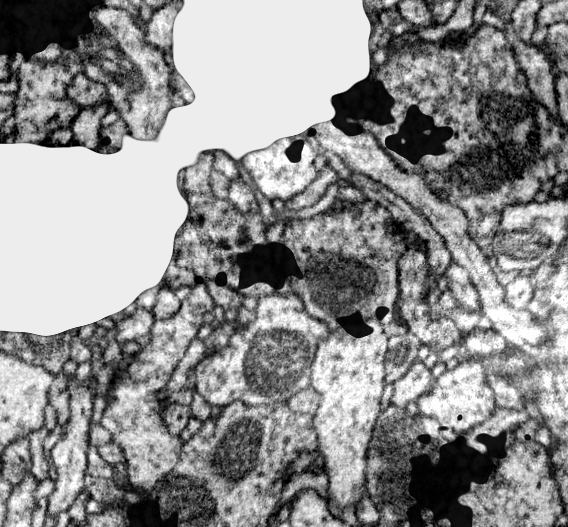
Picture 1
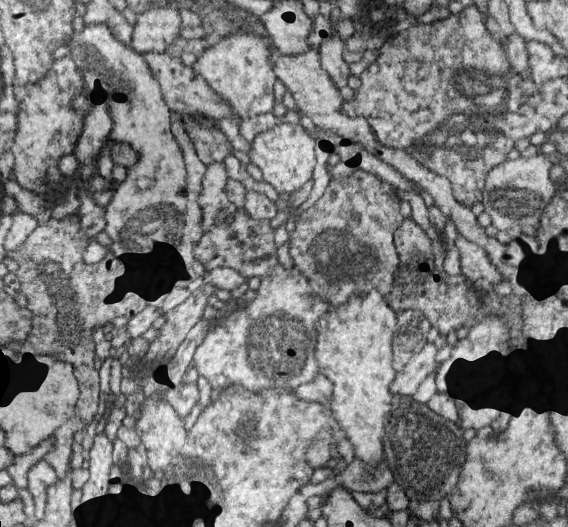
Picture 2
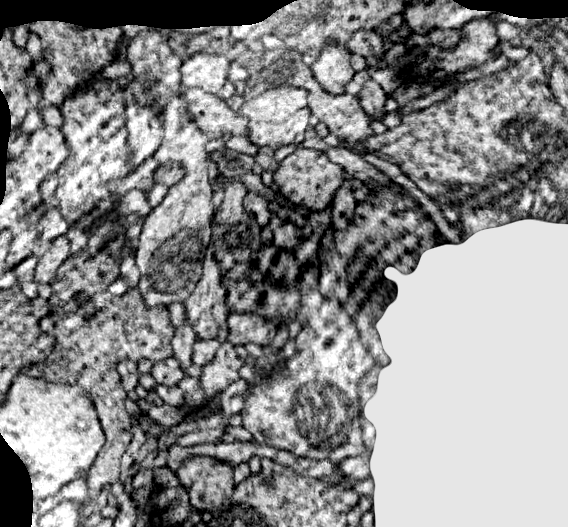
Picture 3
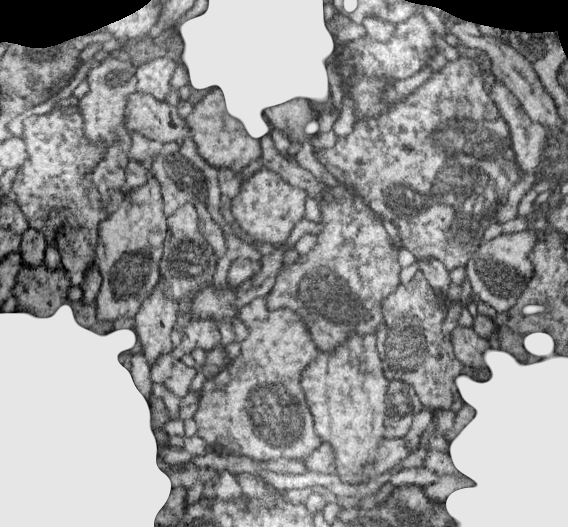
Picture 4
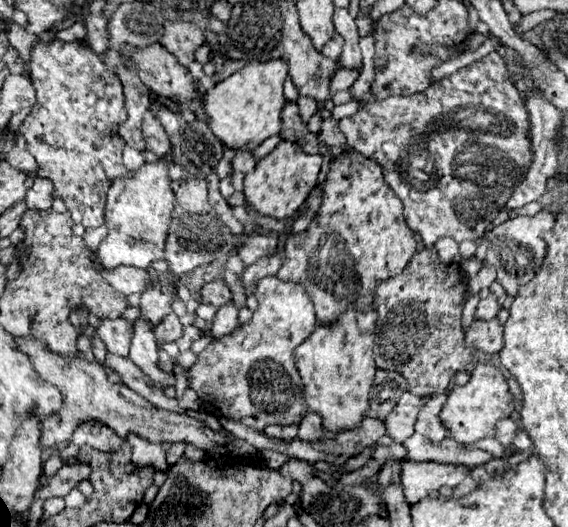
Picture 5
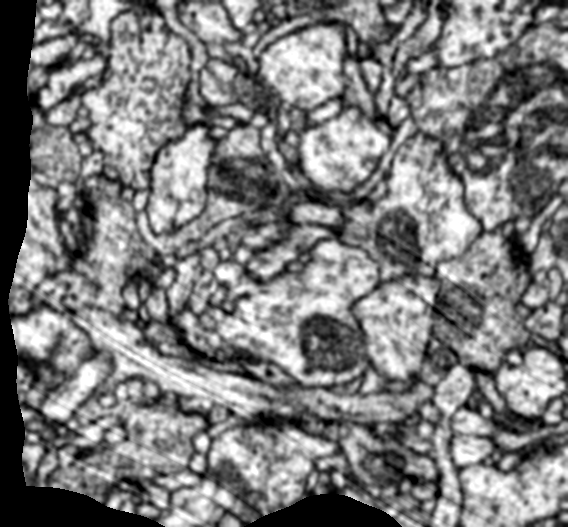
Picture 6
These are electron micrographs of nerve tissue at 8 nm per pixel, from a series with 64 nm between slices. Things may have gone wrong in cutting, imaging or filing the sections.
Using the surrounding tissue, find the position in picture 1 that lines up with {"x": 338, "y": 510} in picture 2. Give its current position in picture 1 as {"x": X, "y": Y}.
{"x": 308, "y": 520}

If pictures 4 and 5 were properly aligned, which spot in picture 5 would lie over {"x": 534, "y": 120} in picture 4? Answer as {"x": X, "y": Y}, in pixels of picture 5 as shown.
{"x": 559, "y": 111}

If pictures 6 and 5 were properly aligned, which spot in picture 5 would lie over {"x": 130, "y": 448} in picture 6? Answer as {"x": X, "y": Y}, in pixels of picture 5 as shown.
{"x": 91, "y": 501}

